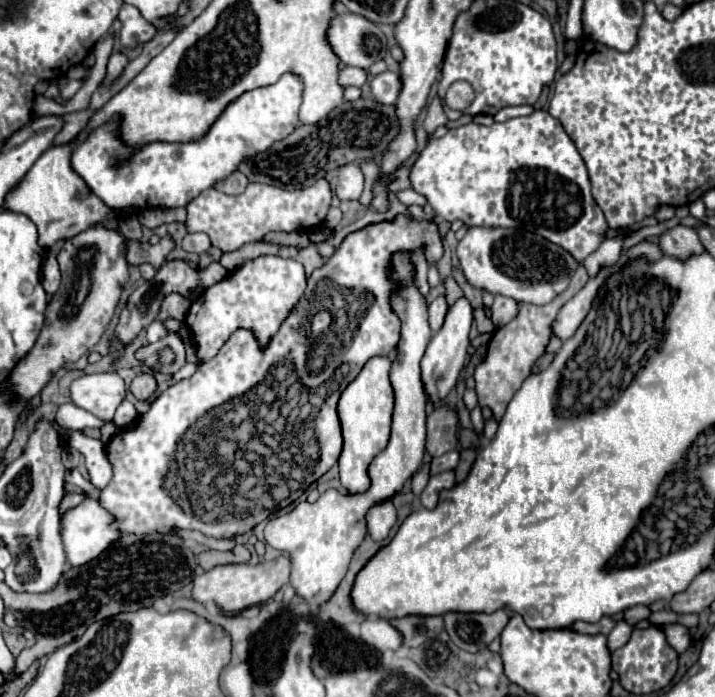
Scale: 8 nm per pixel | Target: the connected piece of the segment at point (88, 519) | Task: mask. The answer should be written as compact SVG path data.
M86 499L82 505L78 505L76 509L68 511L64 515L64 527L62 527L62 541L64 541L64 549L66 549L66 557L70 561L72 567L80 567L90 563L92 559L96 559L104 549L108 549L122 533L118 529L112 527L112 523L116 523L116 517L112 513L108 513L98 501L94 499Z

